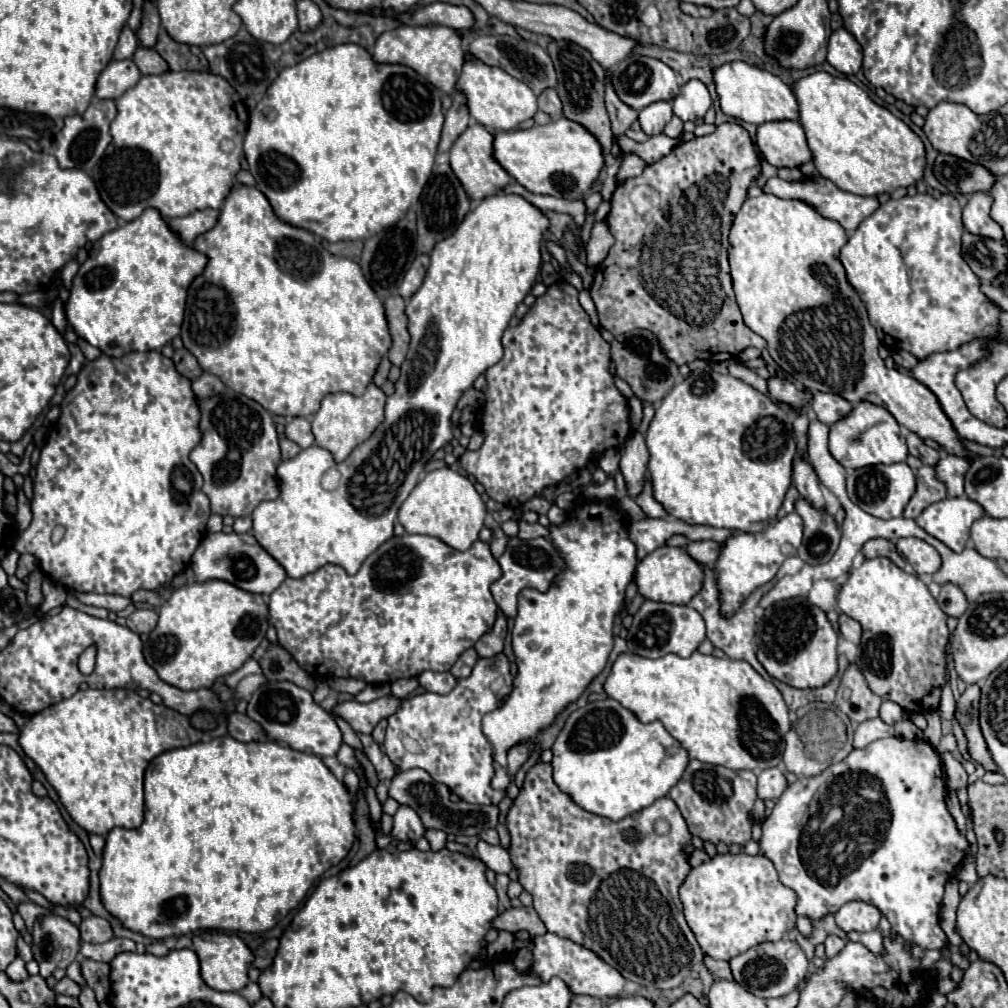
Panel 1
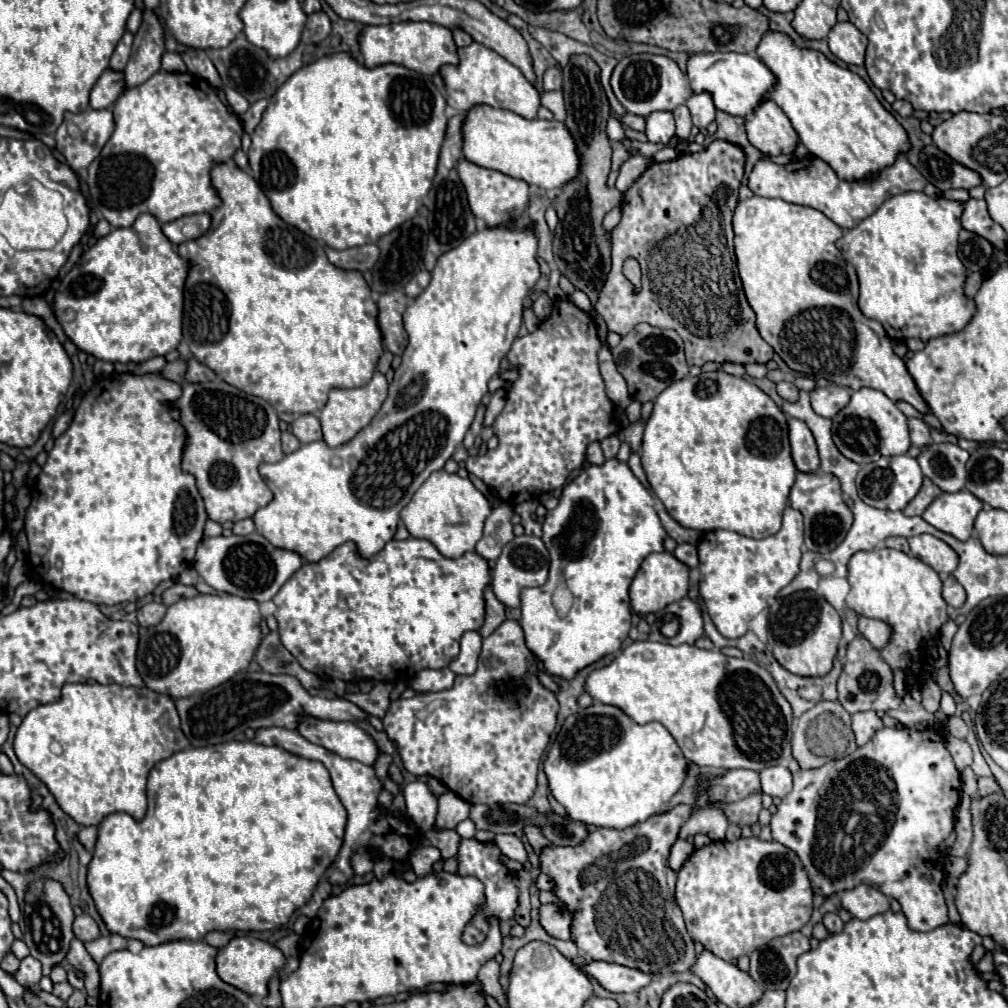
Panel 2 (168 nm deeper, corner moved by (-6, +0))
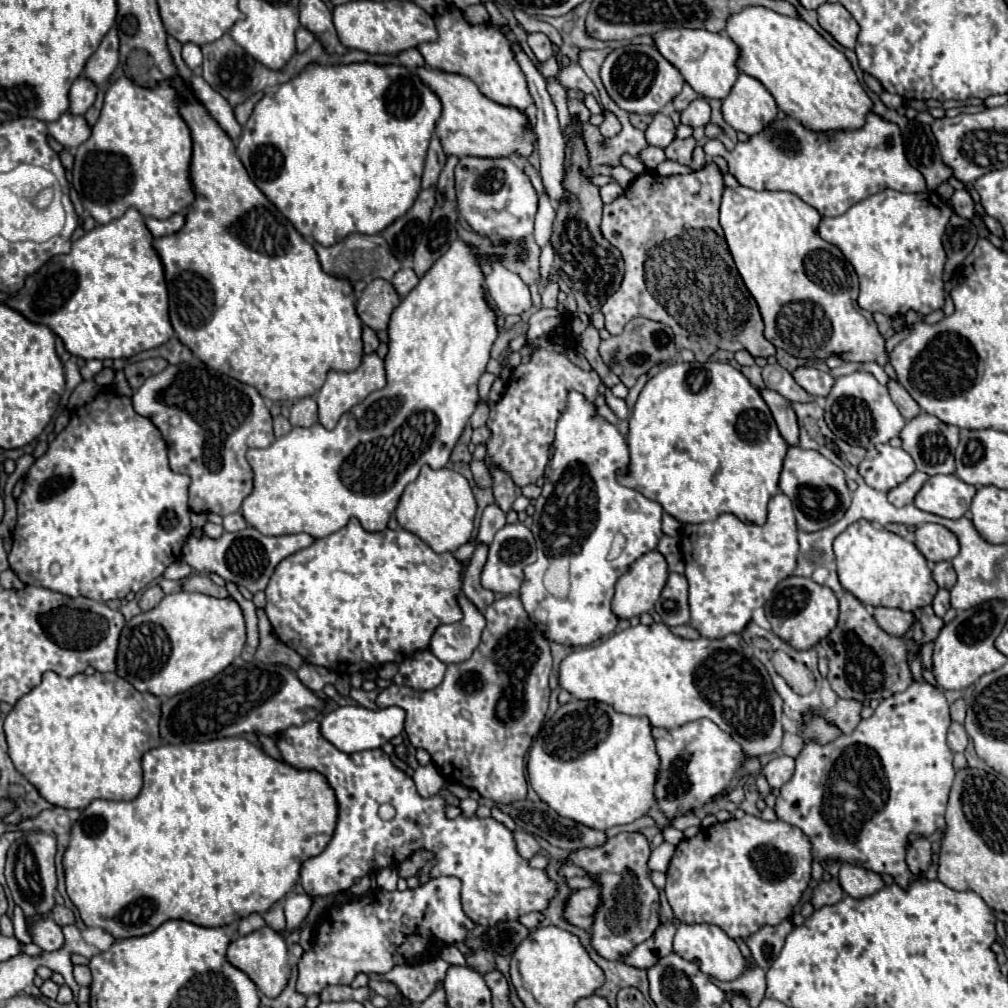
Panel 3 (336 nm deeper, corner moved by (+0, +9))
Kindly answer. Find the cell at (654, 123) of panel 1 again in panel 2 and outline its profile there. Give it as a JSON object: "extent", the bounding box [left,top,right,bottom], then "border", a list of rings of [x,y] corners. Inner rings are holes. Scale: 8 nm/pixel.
{"extent":[646,110,674,144],"border":[[[660,110],[660,112],[652,112],[646,118],[646,136],[650,142],[658,142],[658,144],[668,144],[668,140],[674,136],[674,116],[672,112]]]}

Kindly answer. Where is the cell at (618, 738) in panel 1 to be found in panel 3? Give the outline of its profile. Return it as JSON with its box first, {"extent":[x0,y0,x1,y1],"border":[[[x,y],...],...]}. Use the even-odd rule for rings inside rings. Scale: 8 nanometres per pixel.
{"extent":[528,699,658,831],"border":[[[570,699],[566,705],[560,705],[558,711],[554,713],[554,717],[550,721],[544,723],[544,727],[540,729],[536,741],[530,747],[528,753],[528,783],[532,785],[532,789],[538,793],[538,797],[542,801],[546,801],[560,817],[578,821],[590,829],[598,829],[598,831],[606,831],[610,827],[618,827],[618,825],[628,825],[640,817],[644,817],[648,813],[648,809],[656,803],[654,799],[654,783],[656,783],[656,775],[658,775],[658,755],[654,749],[654,739],[650,733],[650,721],[646,717],[632,717],[632,715],[624,715],[614,711],[610,705],[606,703],[598,703],[598,701],[580,701],[580,699]]]}

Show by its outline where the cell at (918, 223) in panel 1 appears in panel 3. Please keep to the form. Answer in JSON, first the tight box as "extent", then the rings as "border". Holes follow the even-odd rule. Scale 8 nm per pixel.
{"extent":[818,189,952,317],"border":[[[884,189],[854,203],[846,213],[838,217],[822,217],[818,225],[818,235],[836,245],[844,257],[852,263],[860,279],[858,305],[870,313],[884,313],[890,317],[906,315],[908,309],[920,311],[924,315],[944,305],[944,263],[946,253],[942,247],[942,235],[946,223],[952,215],[952,207],[942,201],[936,193],[900,193],[894,189]]]}

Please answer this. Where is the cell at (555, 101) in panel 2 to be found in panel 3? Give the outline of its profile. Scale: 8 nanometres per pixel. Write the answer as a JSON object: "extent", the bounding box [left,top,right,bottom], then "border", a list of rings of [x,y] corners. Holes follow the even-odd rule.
{"extent":[538,55,560,79],"border":[[[552,55],[548,61],[540,63],[540,65],[538,65],[538,69],[540,69],[540,73],[548,79],[548,77],[552,77],[552,75],[556,75],[556,73],[560,71],[560,63],[558,63],[556,55]]]}

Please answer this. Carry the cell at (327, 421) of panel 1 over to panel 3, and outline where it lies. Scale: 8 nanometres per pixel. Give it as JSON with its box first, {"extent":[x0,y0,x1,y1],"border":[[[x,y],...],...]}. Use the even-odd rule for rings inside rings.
{"extent":[316,355,386,429],"border":[[[362,355],[362,363],[356,371],[352,373],[338,373],[338,371],[330,371],[326,383],[322,385],[322,389],[316,393],[316,403],[318,403],[318,415],[320,415],[320,423],[326,429],[334,429],[340,415],[350,411],[354,405],[358,405],[360,401],[364,401],[372,391],[378,391],[386,385],[386,373],[384,373],[384,361],[376,355]]]}

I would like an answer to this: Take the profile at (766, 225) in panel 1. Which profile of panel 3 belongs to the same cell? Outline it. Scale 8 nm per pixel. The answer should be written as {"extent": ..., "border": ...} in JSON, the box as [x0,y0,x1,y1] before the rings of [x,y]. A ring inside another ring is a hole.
{"extent":[720,187,888,365],"border":[[[726,187],[722,193],[720,225],[724,229],[724,237],[738,267],[738,273],[742,275],[748,291],[760,307],[766,325],[766,339],[776,347],[788,351],[790,355],[802,359],[828,359],[830,355],[850,353],[850,361],[876,361],[878,365],[884,365],[888,361],[888,355],[884,351],[884,337],[878,333],[872,315],[868,321],[856,307],[856,271],[838,247],[820,239],[820,219],[822,215],[794,193],[754,191],[748,187]]]}

